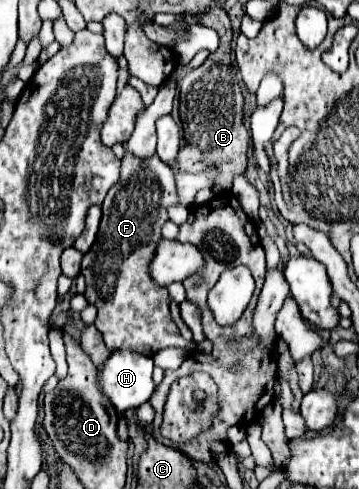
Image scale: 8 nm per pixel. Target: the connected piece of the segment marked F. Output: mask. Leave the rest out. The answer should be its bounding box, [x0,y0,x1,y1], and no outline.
[82,153,190,355]

